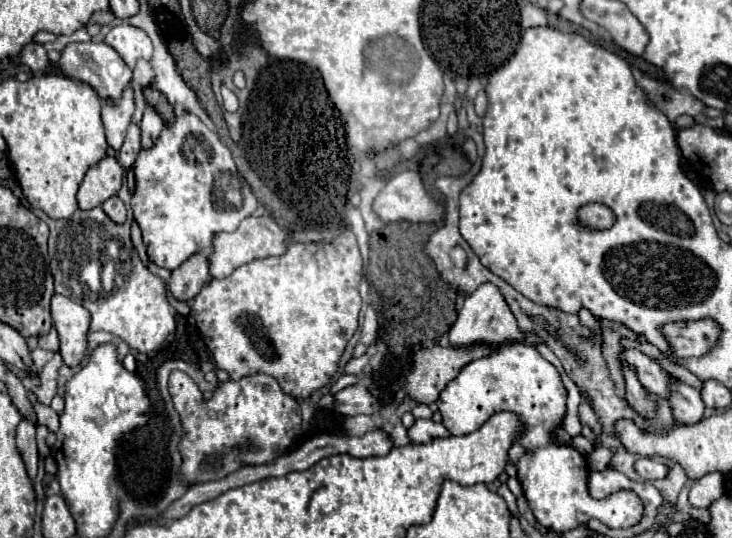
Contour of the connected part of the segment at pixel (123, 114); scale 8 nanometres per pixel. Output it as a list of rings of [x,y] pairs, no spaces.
[[[130,82],[124,88],[124,94],[120,100],[104,100],[102,104],[102,124],[106,132],[106,142],[114,150],[120,150],[126,128],[130,126],[132,114],[134,114],[134,90]]]

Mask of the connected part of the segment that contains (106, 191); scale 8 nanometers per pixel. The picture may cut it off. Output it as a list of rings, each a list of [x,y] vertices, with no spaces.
[[[112,156],[102,158],[86,172],[78,190],[78,206],[82,210],[90,210],[100,206],[108,198],[116,196],[122,186],[122,178],[124,178],[124,170],[118,164],[118,160]]]

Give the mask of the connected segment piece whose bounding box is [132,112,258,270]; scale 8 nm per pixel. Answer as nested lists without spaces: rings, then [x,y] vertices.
[[[184,112],[176,116],[174,124],[164,126],[160,138],[150,150],[140,150],[134,162],[136,190],[132,196],[132,210],[136,222],[142,228],[142,238],[148,250],[148,258],[168,270],[178,268],[190,254],[208,250],[212,246],[214,234],[224,230],[236,230],[238,224],[244,218],[248,218],[258,206],[258,200],[250,188],[242,188],[246,192],[242,192],[242,206],[236,210],[224,210],[214,200],[210,200],[210,196],[196,198],[194,192],[202,194],[202,190],[194,190],[194,188],[202,188],[202,182],[198,182],[198,166],[192,166],[182,152],[182,146],[188,136],[208,142],[212,172],[228,170],[236,174],[236,166],[230,150],[220,142],[218,134],[208,130],[194,114]]]

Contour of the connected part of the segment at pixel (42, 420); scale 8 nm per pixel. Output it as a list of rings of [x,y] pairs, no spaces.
[[[28,394],[28,396],[30,396],[30,400],[34,404],[34,410],[38,414],[38,424],[44,424],[44,426],[48,426],[50,432],[56,432],[58,430],[58,414],[50,406],[40,404],[34,394]]]

